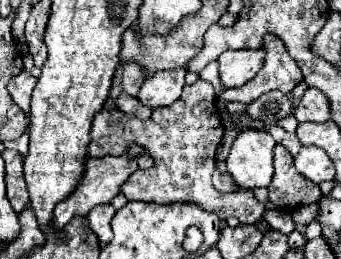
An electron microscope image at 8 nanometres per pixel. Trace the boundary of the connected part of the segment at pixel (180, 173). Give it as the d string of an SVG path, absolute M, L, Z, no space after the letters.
M197 80L191 86L183 88L183 94L177 102L173 102L171 106L161 106L161 108L153 108L151 118L149 120L139 120L137 116L129 116L121 110L103 110L95 116L93 120L93 128L91 128L91 144L89 144L89 156L99 158L99 156L117 156L123 154L127 150L127 144L139 144L143 146L155 160L155 166L149 170L139 170L135 172L121 188L121 194L127 196L127 200L143 200L143 202L155 202L155 204L175 204L175 202L193 202L199 204L201 208L215 212L221 220L229 218L229 216L237 216L241 220L241 224L257 224L263 218L263 212L267 210L265 204L261 204L253 192L249 190L241 190L241 192L231 192L231 194L221 194L213 188L211 184L211 174L215 170L215 152L217 146L223 138L223 122L219 118L217 106L215 106L215 90L209 82L205 80Z

